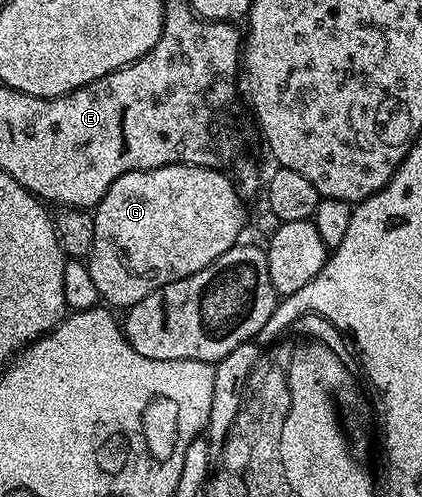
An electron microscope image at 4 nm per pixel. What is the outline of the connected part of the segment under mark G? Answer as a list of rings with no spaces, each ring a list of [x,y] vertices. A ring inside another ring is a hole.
[[[160,166],[154,170],[127,172],[107,188],[103,200],[92,211],[95,240],[87,259],[91,280],[100,294],[100,301],[110,307],[134,306],[143,296],[161,290],[180,278],[207,268],[223,252],[238,245],[245,226],[243,195],[229,178],[217,168],[207,166]]]

